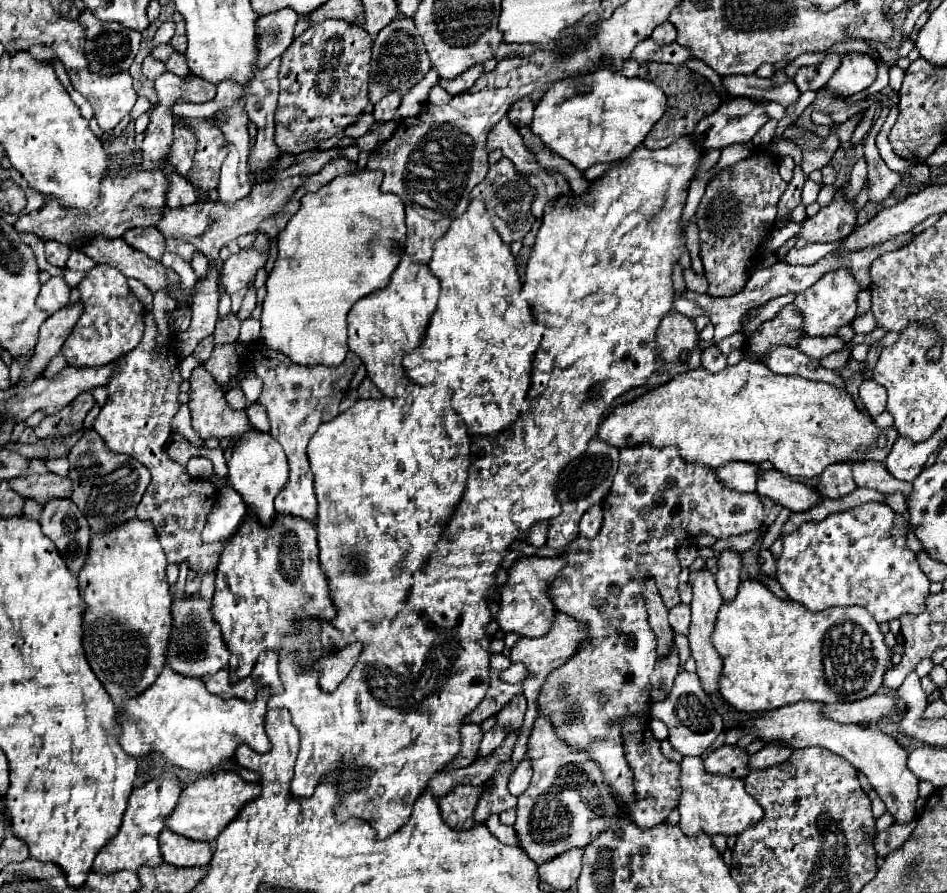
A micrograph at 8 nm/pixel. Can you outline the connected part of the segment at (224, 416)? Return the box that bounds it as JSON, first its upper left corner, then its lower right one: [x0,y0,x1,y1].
[189,366,249,440]

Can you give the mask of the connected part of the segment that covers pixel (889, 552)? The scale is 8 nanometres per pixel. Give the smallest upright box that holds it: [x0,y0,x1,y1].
[775,502,929,624]

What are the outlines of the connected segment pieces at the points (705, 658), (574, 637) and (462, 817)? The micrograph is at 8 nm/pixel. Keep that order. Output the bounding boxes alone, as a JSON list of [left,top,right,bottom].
[[687,568,723,692],[509,614,583,764],[439,786,481,830]]

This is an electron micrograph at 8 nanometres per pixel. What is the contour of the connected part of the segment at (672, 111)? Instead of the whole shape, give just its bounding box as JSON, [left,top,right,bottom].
[637,62,721,150]

